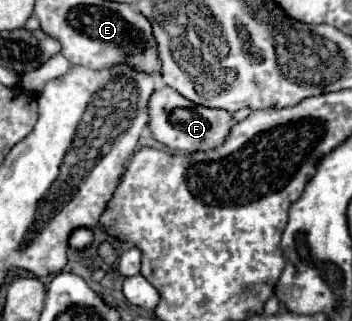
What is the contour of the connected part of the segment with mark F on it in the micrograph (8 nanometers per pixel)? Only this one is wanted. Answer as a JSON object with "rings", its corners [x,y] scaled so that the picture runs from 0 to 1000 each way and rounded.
{"rings":[[[463,268],[435,287],[423,312],[423,399],[446,442],[469,449],[474,461],[514,474],[514,480],[548,480],[571,467],[605,467],[622,461],[656,399],[662,399],[662,355],[639,349],[634,336],[582,336],[565,324],[548,324],[543,312],[526,312],[503,280]]]}

